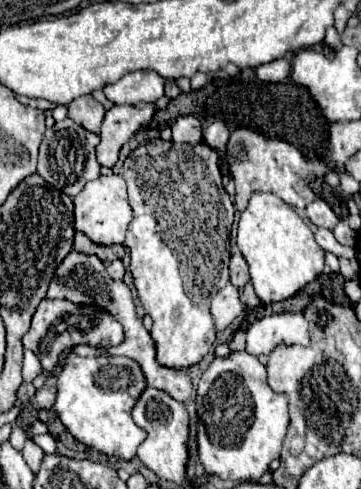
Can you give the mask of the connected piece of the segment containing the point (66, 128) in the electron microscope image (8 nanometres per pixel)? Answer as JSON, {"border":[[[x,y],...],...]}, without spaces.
{"border":[[[66,118],[62,122],[56,122],[50,130],[46,130],[42,146],[40,146],[40,158],[38,158],[38,174],[52,184],[54,188],[62,190],[68,196],[76,196],[86,182],[96,180],[100,176],[102,166],[96,160],[96,146],[100,144],[100,138],[88,130],[84,130],[74,120]]]}

